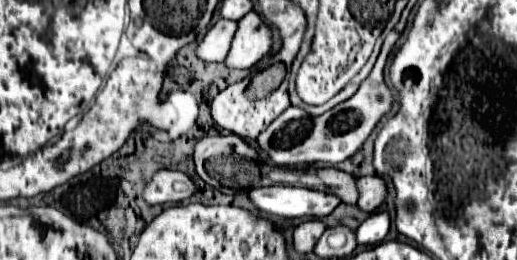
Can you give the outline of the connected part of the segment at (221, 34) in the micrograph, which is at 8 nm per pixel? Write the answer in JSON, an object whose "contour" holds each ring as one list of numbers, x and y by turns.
{"contour":[[220,19,216,25,212,25,200,45,196,47,196,57,202,61,222,61,226,57,226,51,230,49,230,39,234,37,234,21]]}

